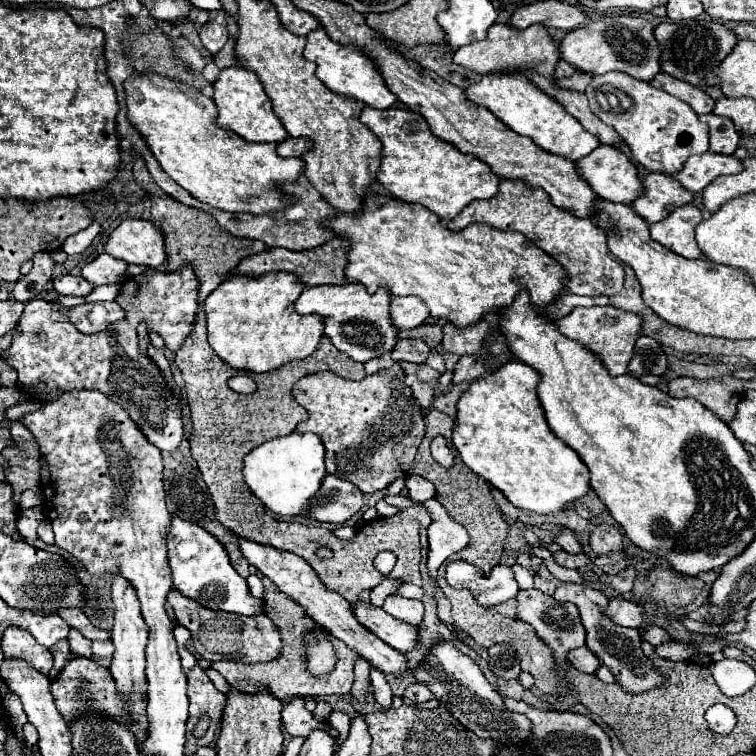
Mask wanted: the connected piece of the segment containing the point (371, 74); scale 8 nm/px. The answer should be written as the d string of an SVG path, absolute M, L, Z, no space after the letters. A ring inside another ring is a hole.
M315 28L313 32L307 34L307 46L305 46L303 56L317 64L317 78L335 94L355 98L355 100L359 100L367 106L379 108L379 110L389 108L397 100L395 94L389 92L387 84L383 82L383 78L381 78L379 70L375 68L375 64L371 62L371 58L367 58L363 54L363 50L359 50L355 46L341 46L339 42L333 42L323 28Z

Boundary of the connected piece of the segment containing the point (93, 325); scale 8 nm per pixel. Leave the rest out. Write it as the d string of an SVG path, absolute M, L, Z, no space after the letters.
M51 302L53 310L61 312L69 318L69 322L83 334L103 332L109 324L121 320L125 316L123 308L117 302L97 302L97 304L79 304L73 308L65 308L59 302Z

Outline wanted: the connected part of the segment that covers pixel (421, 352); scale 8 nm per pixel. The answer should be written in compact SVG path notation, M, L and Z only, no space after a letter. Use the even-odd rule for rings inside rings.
M409 338L409 340L399 340L395 344L395 350L391 350L391 358L401 362L401 360L407 360L407 362L425 362L425 358L429 356L431 348L423 342L423 340L417 340L417 338Z

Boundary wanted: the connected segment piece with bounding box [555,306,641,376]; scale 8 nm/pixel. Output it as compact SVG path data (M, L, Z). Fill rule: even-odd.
M593 306L593 308L573 308L571 314L557 320L555 324L563 336L583 344L587 350L599 356L599 360L605 364L611 376L627 374L627 364L633 356L633 344L641 328L639 316L635 316L633 312L617 310L615 306Z

